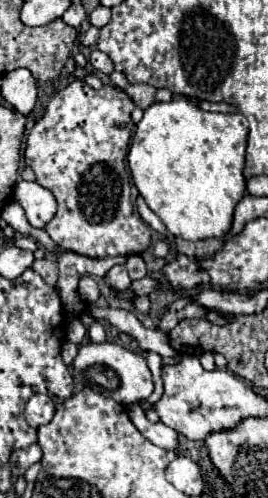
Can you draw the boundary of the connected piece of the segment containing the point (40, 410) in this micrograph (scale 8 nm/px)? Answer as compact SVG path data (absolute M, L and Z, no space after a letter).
M34 394L28 404L26 404L26 422L32 426L32 428L40 428L44 424L48 424L54 416L54 402L50 396L46 394Z

